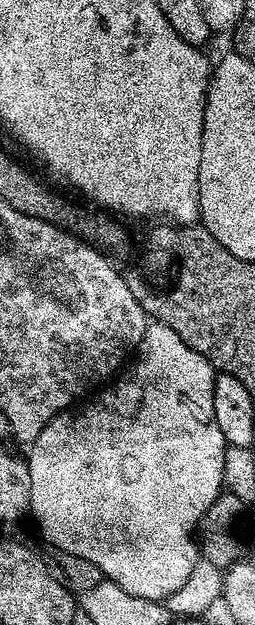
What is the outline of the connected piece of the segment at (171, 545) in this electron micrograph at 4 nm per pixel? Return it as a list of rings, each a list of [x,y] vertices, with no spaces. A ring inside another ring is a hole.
[[[151,322],[148,323],[143,340],[139,343],[134,360],[135,365],[131,369],[128,367],[118,379],[111,382],[116,382],[116,384],[108,383],[102,389],[104,392],[92,404],[84,403],[79,406],[84,406],[84,408],[76,407],[74,410],[62,412],[60,416],[54,416],[45,426],[45,430],[41,430],[35,443],[30,445],[28,452],[31,453],[26,453],[25,456],[31,487],[29,512],[32,517],[35,515],[35,520],[39,523],[39,532],[52,544],[50,546],[52,549],[77,554],[77,558],[89,558],[89,562],[93,562],[93,566],[97,566],[106,579],[121,586],[121,590],[129,594],[137,594],[137,598],[163,602],[168,596],[181,590],[181,586],[185,586],[186,580],[189,579],[189,574],[193,574],[193,566],[197,562],[197,544],[196,541],[195,544],[191,541],[191,527],[194,524],[196,527],[197,522],[202,521],[209,506],[213,506],[224,491],[223,471],[225,470],[225,454],[229,445],[221,434],[221,426],[217,426],[213,414],[216,369],[212,368],[211,363],[201,354],[197,354],[195,348],[181,342],[181,338],[177,338],[177,334],[169,330],[169,326]]]

